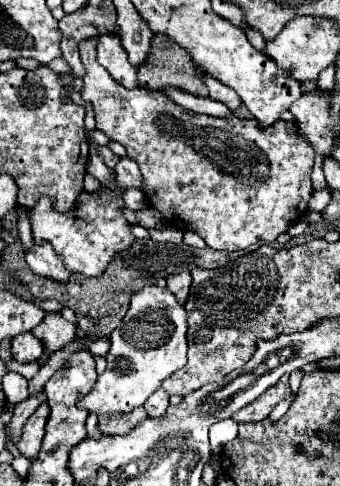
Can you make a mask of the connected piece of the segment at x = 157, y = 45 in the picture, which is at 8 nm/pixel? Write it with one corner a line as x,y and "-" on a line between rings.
154,35
150,59
138,69
138,85
154,91
174,85
198,97
208,97
202,75
204,69
198,67
192,57
178,47
178,43
174,43
168,35

